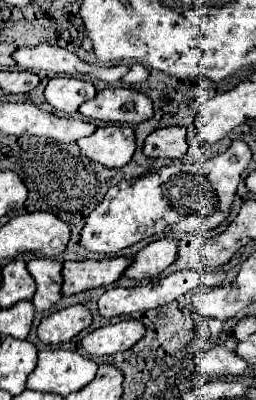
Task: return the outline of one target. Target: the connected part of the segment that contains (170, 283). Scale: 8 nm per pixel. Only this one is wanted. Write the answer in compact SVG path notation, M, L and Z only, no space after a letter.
M180 270L180 272L174 272L166 278L162 278L160 282L156 284L146 284L146 286L134 286L134 288L110 288L106 290L100 300L98 300L98 308L100 308L100 314L106 316L106 318L112 318L112 316L122 316L122 314L132 314L132 312L144 312L144 310L150 310L150 308L158 308L158 306L164 306L172 300L176 300L178 296L198 288L198 286L206 286L206 288L214 288L214 286L220 286L222 282L226 280L226 274L222 270L216 270L216 272L196 272L196 270Z

